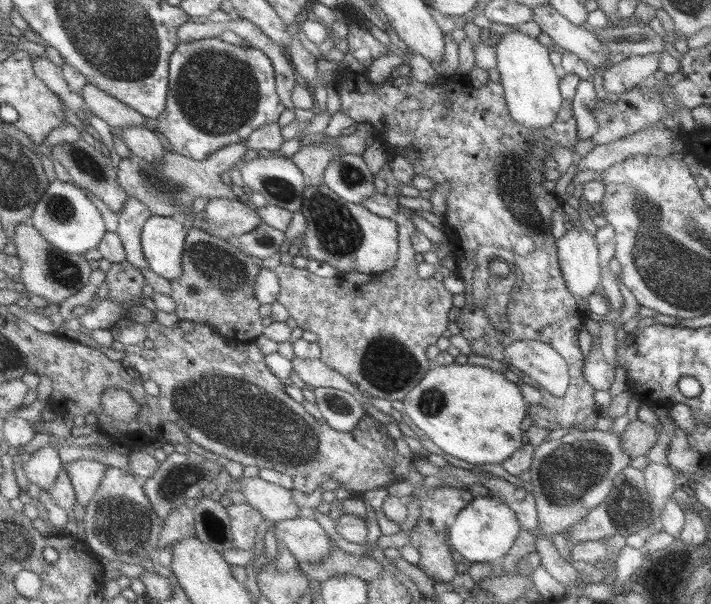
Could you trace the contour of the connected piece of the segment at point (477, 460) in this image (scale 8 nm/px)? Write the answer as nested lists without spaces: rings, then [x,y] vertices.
[[[436,365],[424,380],[406,397],[406,415],[424,433],[426,441],[434,442],[442,452],[470,464],[502,464],[522,448],[523,430],[527,424],[528,403],[520,393],[520,384],[506,379],[504,373],[477,365]]]

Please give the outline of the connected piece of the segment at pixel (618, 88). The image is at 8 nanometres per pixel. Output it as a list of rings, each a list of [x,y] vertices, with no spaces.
[[[644,54],[642,56],[628,57],[618,64],[606,69],[602,75],[606,94],[622,94],[634,86],[642,84],[649,76],[659,70],[660,54]]]

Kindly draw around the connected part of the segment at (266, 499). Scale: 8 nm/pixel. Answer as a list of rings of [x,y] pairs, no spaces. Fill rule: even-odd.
[[[242,477],[240,482],[242,482],[242,493],[246,497],[246,502],[260,509],[269,521],[278,523],[307,514],[294,502],[292,490],[284,486],[272,484],[260,477]]]

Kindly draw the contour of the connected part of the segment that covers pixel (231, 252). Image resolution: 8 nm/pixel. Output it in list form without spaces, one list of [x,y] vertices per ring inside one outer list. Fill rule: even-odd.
[[[192,229],[187,236],[184,274],[172,280],[172,296],[180,320],[207,324],[230,339],[255,342],[265,334],[264,318],[260,314],[261,300],[257,297],[257,280],[263,274],[262,263],[249,255],[234,241],[214,236],[204,229]]]

